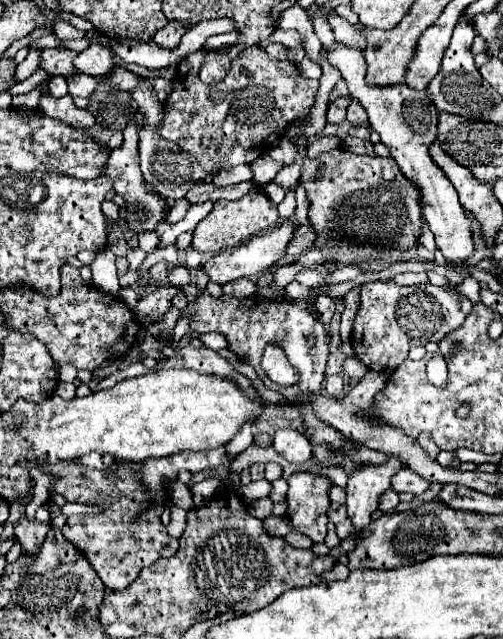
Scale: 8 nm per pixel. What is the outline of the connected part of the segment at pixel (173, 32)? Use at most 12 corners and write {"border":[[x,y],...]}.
{"border":[[168,23],[152,37],[162,49],[176,49],[186,27]]}

